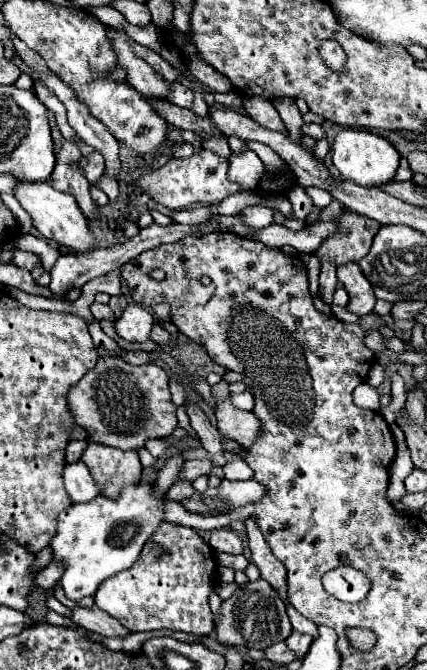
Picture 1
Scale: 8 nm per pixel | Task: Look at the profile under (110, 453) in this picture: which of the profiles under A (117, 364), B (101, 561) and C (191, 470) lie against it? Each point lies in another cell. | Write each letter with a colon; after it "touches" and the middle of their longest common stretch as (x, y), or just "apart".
A: touches (111, 446)
B: touches (120, 492)
C: apart

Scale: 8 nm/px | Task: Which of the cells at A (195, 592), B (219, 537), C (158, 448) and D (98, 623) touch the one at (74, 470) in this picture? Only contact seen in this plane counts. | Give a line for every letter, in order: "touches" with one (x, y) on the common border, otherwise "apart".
A: apart
B: apart
C: apart
D: apart

